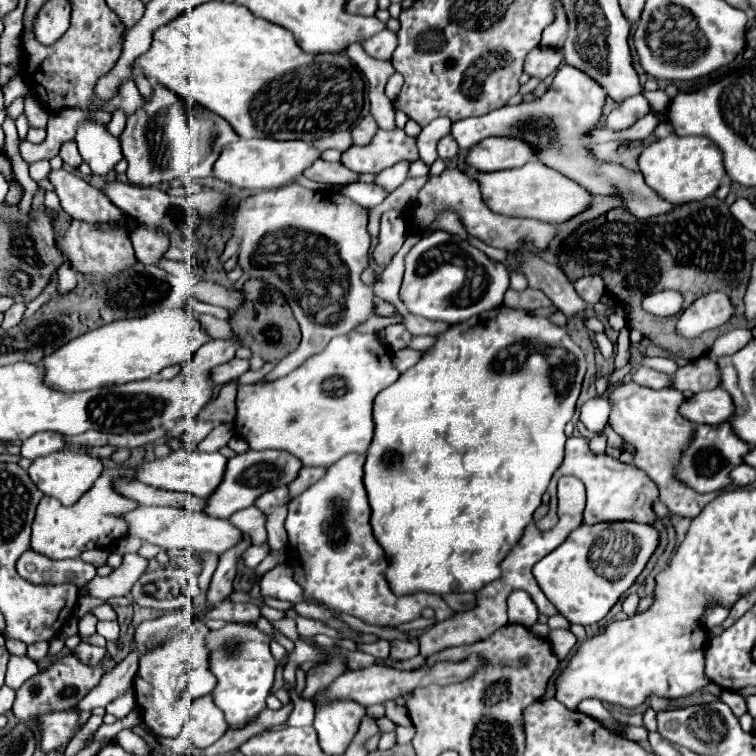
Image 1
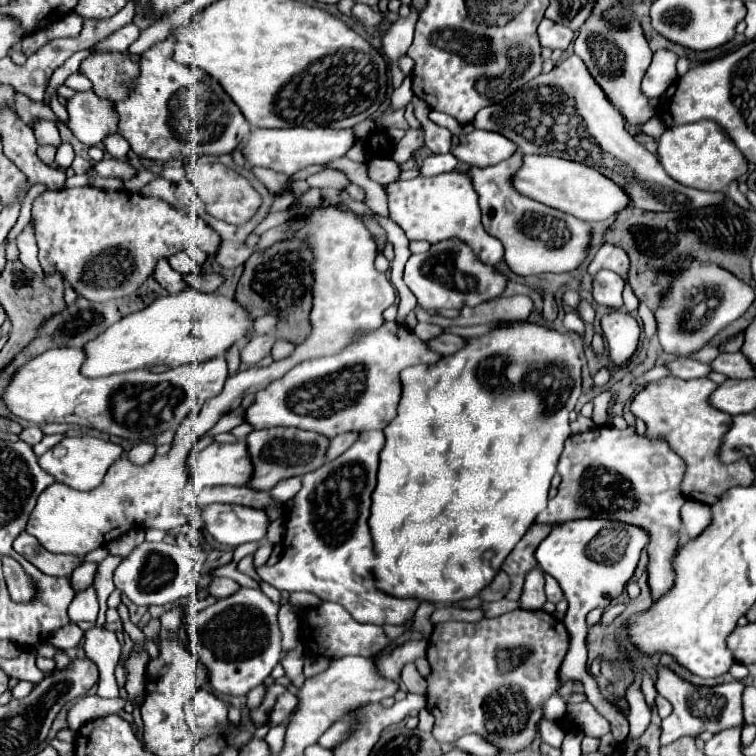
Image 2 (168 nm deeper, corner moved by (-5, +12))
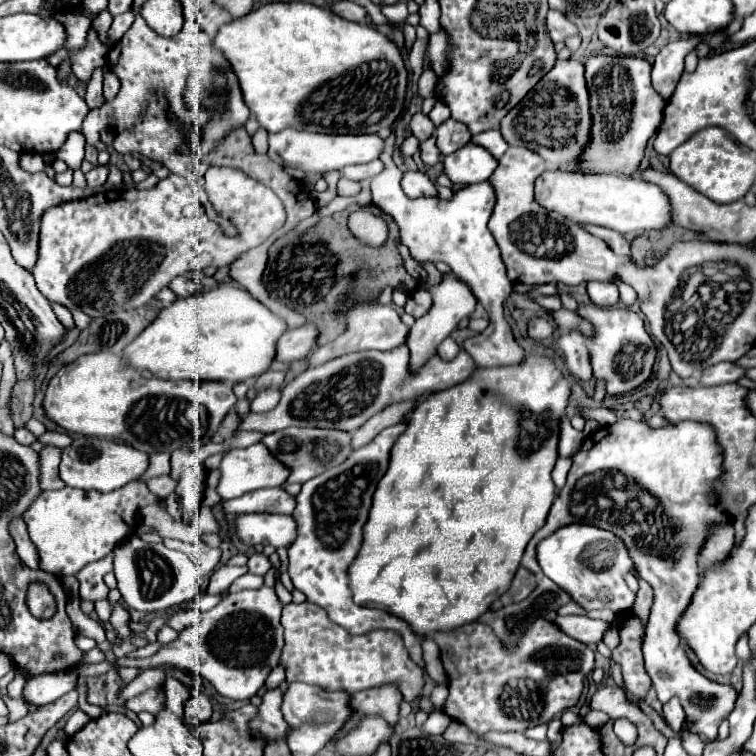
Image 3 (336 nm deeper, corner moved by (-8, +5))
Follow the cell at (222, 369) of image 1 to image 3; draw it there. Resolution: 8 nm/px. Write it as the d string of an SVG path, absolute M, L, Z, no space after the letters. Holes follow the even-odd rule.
M306 323L304 327L298 327L298 329L286 331L276 343L276 357L274 359L282 361L282 363L290 363L294 359L306 357L314 347L316 335L318 335L318 331L310 323Z

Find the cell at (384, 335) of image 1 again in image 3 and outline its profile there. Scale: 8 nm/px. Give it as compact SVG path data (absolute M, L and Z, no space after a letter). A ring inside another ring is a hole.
M446 337L446 339L438 345L438 355L440 355L442 359L454 359L454 357L458 355L458 351L460 351L460 347L458 347L458 343L456 343L452 337Z

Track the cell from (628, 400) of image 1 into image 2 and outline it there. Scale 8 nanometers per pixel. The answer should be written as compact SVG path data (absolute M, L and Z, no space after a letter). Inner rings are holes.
M661 378L645 386L631 400L631 412L647 424L647 436L663 436L687 464L685 480L681 492L687 498L699 500L703 504L715 504L719 498L735 486L751 486L755 480L753 464L743 458L733 464L723 464L719 460L719 450L727 430L733 424L731 414L721 412L709 404L709 396L717 388L709 378L681 380L681 378Z

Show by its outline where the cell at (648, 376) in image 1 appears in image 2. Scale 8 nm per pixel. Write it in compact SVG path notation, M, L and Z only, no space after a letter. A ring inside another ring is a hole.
M687 358L687 360L673 360L671 364L667 364L671 374L677 376L677 378L683 378L683 380L689 380L689 378L701 378L701 376L709 376L713 372L711 364L703 364L695 358Z

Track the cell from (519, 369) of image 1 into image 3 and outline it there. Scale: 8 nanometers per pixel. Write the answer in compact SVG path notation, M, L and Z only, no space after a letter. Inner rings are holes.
M526 353L526 359L522 359L522 363L516 363L510 367L476 367L474 373L466 381L454 387L448 387L444 391L438 391L436 395L428 395L426 401L420 401L410 413L406 431L398 437L398 441L392 447L388 471L376 487L376 493L374 493L376 501L372 503L370 517L364 525L362 549L348 569L350 571L348 583L354 593L354 601L358 605L376 607L396 617L402 617L404 621L408 621L408 625L418 637L472 623L482 613L486 613L490 603L498 599L504 591L508 591L510 581L520 565L520 557L528 541L546 523L546 515L554 501L552 469L558 459L560 421L562 417L566 417L568 399L570 399L570 385L560 373L560 369L556 367L556 363L552 361L552 357L542 355L542 353Z

